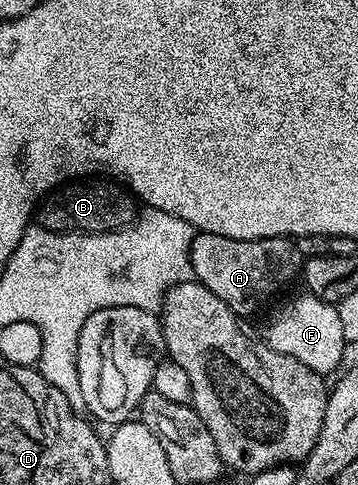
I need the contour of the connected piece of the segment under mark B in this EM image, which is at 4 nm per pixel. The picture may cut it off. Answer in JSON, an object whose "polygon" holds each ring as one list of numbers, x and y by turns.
{"polygon":[[101,175,82,177,58,185,38,204,36,224,56,233,112,233,133,224,138,216,138,202,124,185]]}

